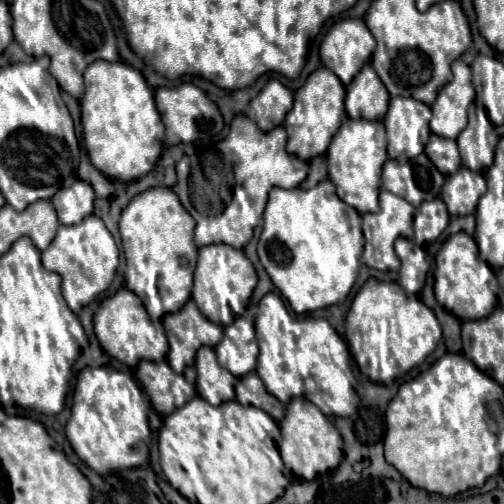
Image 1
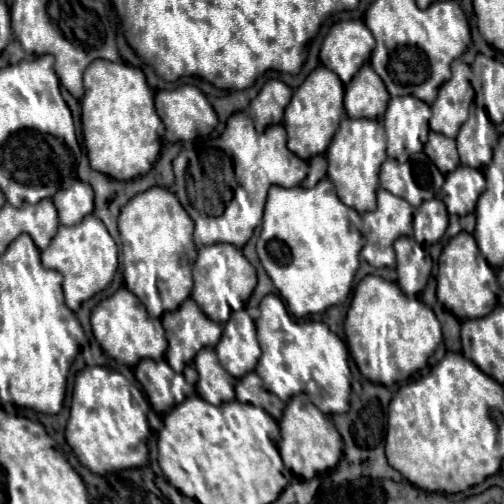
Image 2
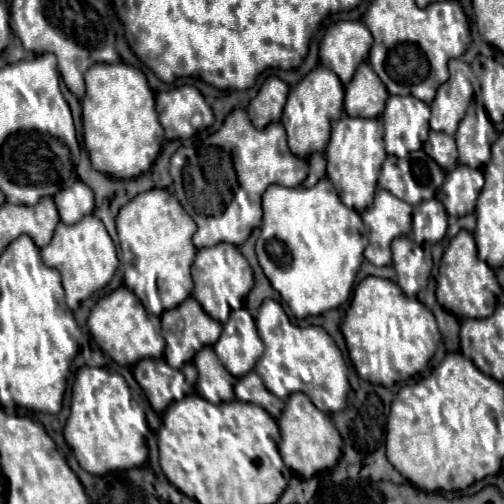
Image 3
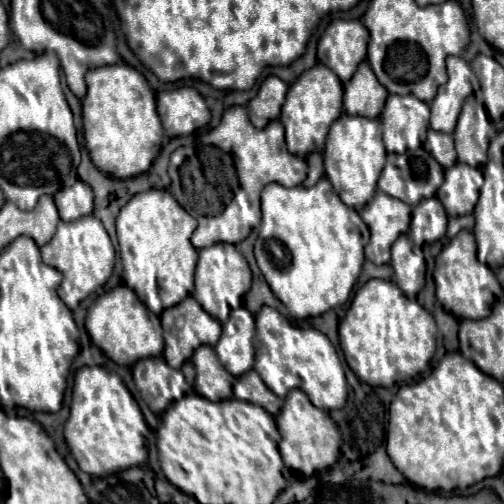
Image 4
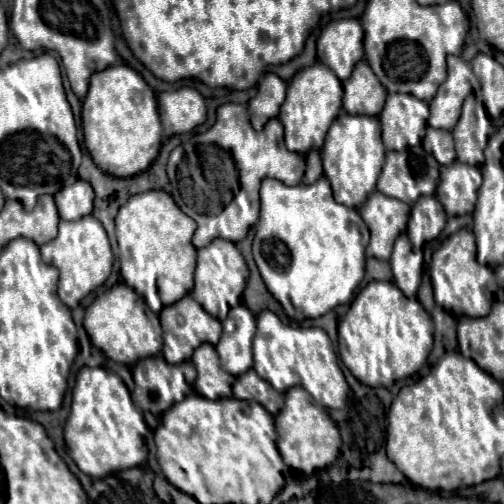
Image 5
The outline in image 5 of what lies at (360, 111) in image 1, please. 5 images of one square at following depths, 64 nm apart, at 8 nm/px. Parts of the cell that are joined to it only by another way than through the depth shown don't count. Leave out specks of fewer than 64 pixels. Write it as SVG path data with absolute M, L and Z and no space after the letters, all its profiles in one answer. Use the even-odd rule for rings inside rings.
M366 60L356 64L352 76L344 82L344 110L348 114L378 116L384 108L386 88L376 80Z

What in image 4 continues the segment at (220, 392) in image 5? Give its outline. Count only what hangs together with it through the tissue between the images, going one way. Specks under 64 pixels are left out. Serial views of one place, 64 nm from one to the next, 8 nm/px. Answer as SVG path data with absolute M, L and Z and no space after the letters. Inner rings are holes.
M200 346L194 356L192 362L196 366L196 382L194 388L200 396L212 400L212 402L220 402L220 400L232 400L232 384L234 384L234 376L230 372L226 372L226 368L220 364L220 360L216 358L212 346Z

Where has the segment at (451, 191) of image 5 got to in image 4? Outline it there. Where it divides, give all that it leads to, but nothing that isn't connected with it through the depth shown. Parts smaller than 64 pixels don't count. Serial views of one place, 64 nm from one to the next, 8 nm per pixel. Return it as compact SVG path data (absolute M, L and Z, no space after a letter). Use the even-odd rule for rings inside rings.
M458 162L444 170L444 184L438 188L436 198L444 204L448 216L464 216L474 210L483 183L480 168Z

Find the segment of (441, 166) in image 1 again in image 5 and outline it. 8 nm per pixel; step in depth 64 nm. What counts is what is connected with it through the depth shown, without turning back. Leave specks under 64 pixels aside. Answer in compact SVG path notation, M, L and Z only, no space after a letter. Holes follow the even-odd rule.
M428 128L426 136L422 140L422 146L428 154L432 154L442 166L448 166L456 160L456 150L454 150L454 140L450 132L444 130L434 130Z

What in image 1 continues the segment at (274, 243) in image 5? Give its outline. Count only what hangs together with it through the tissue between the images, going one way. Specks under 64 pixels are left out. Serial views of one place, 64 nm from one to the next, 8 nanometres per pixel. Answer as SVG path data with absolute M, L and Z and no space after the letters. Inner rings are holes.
M322 180L314 188L272 188L264 210L258 256L274 286L296 314L346 300L356 282L364 250L363 215L336 196L330 180Z

